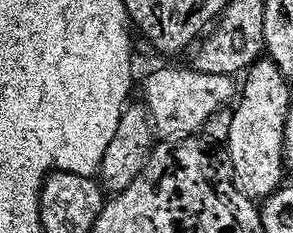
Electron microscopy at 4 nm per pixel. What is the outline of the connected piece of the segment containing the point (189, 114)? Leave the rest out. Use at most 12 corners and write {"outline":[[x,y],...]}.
{"outline":[[158,68],[143,105],[162,138],[199,131],[236,96],[231,75]]}

